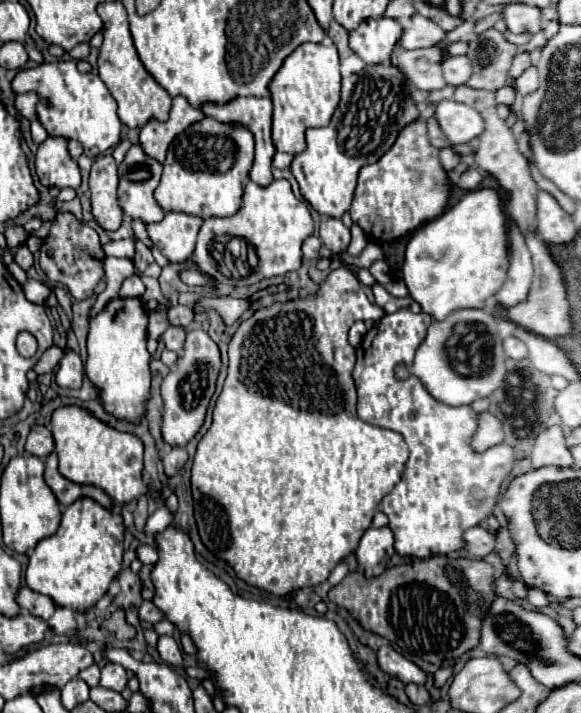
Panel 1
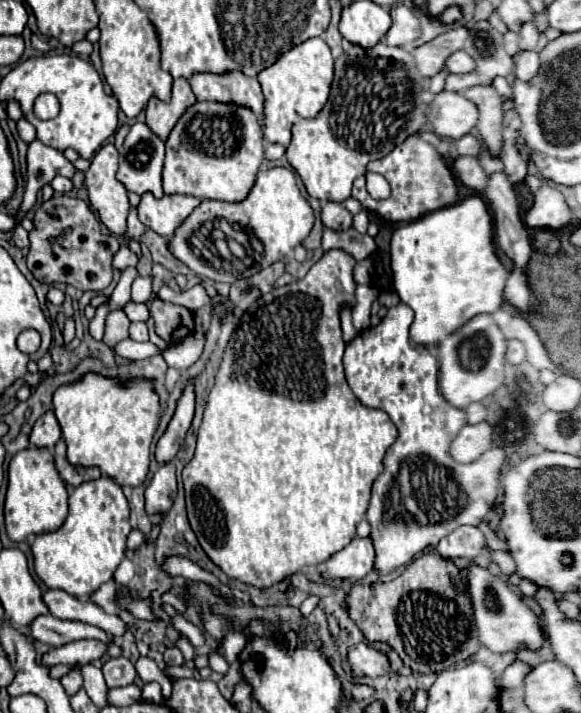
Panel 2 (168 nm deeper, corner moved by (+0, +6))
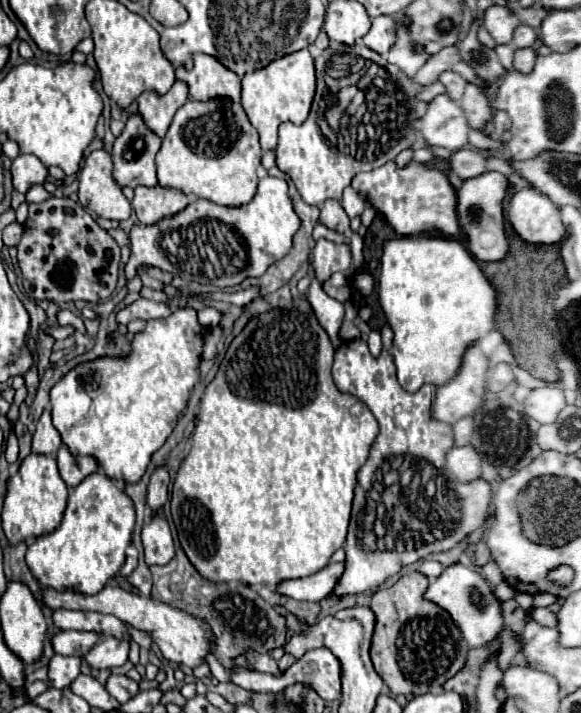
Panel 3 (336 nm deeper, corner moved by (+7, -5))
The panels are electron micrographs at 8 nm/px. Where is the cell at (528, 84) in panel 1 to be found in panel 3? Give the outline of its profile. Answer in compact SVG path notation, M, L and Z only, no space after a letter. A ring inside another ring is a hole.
M515 49L515 61L513 61L513 69L529 75L533 71L533 63L535 63L537 53L533 49Z

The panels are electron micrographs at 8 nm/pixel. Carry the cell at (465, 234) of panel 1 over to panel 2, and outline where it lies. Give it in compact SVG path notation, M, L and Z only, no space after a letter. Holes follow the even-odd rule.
M480 196L464 198L454 206L398 226L390 240L390 268L396 294L414 310L410 340L420 348L432 348L472 316L494 314L504 302L508 270L496 256L492 218Z

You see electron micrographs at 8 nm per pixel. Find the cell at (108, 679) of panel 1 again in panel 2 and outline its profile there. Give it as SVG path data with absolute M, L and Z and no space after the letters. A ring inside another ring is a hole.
M124 656L110 658L110 660L102 666L102 672L104 672L104 678L106 678L108 688L128 686L128 684L132 684L134 678L136 678L136 668L134 668L134 664L132 664L128 658L124 658Z

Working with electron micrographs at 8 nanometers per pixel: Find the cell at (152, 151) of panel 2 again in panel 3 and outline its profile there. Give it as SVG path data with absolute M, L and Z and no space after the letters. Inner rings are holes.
M133 115L129 117L123 133L115 139L113 145L113 179L115 183L123 189L123 187L157 187L157 165L155 165L155 155L161 147L161 139L157 135L153 135L153 131L149 131L141 119L141 115Z

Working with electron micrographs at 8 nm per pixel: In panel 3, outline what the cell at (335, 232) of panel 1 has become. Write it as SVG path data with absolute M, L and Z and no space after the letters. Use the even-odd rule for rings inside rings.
M327 199L321 205L321 217L319 217L319 221L325 227L337 231L337 233L347 233L347 229L349 229L349 217L347 217L347 213L343 211L341 203L333 201L333 199Z

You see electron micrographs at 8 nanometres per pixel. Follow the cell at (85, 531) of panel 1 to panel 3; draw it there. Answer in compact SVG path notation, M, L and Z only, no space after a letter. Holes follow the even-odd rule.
M93 473L69 490L61 525L43 537L37 537L27 549L27 565L43 589L71 589L83 595L95 595L125 561L125 549L131 543L135 525L133 501L117 489L107 475Z

